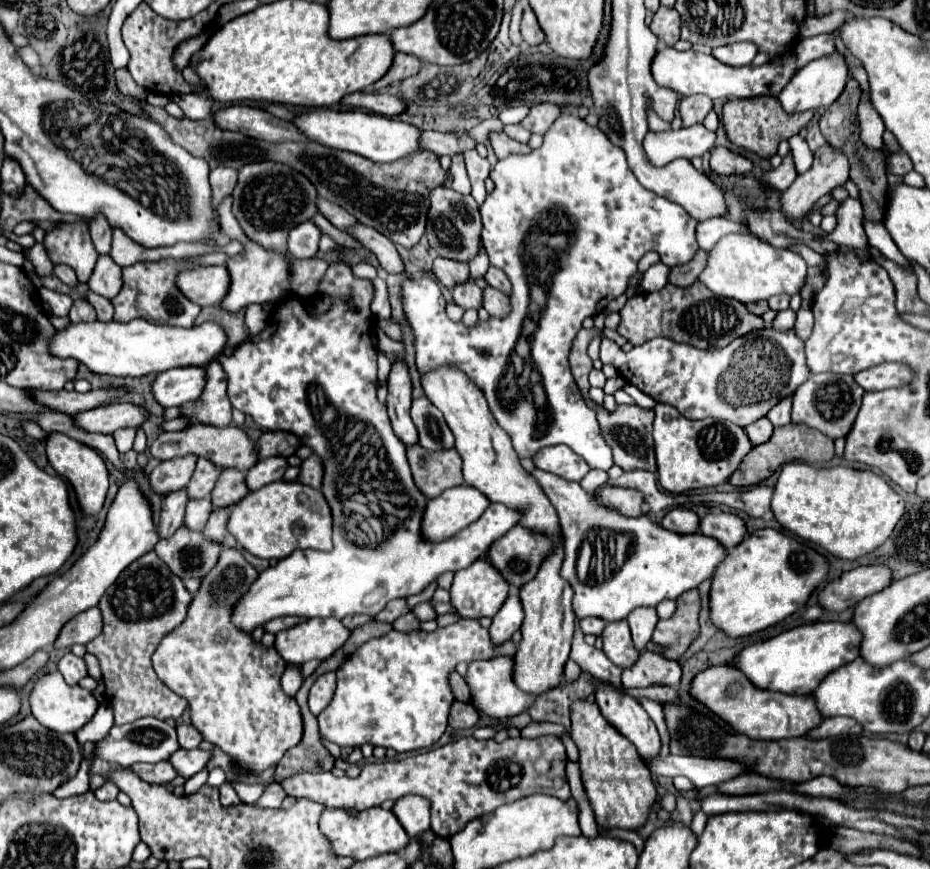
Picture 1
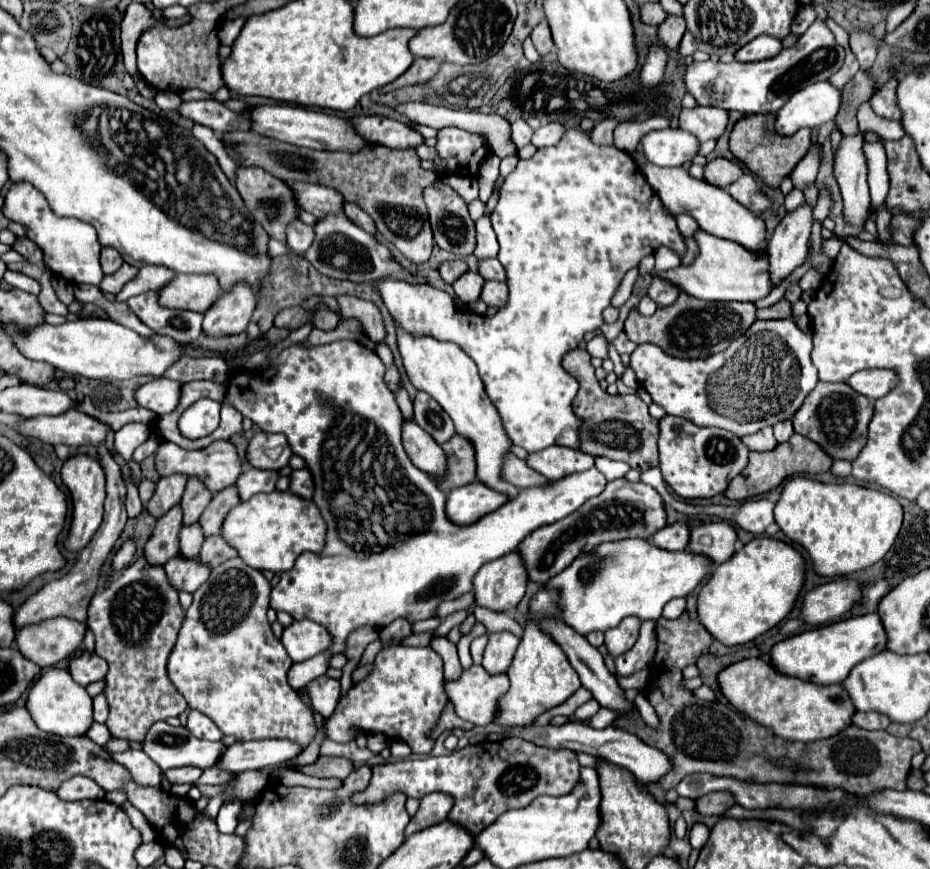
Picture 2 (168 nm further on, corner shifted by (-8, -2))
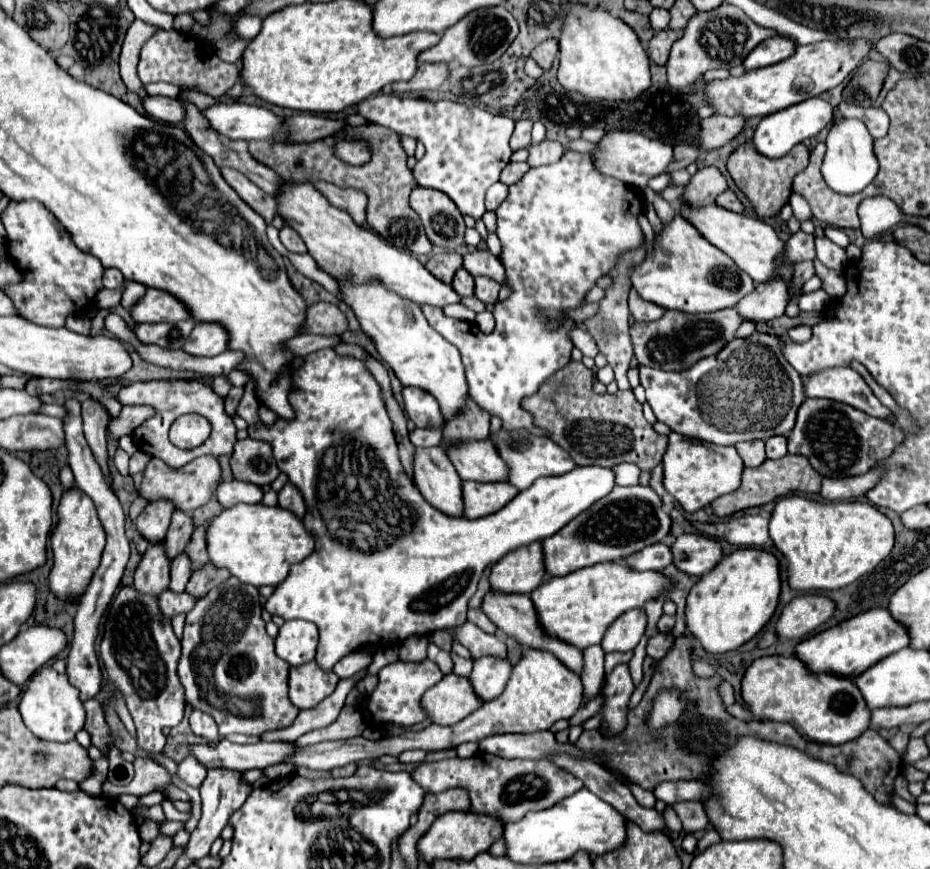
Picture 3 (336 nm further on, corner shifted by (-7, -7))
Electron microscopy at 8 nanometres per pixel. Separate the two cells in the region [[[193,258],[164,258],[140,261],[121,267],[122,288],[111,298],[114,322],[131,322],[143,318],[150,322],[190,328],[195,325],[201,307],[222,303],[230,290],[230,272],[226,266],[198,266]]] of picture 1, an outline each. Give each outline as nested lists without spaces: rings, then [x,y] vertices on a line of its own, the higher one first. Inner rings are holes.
[[[168,257],[158,261],[140,261],[121,267],[122,288],[114,298],[111,298],[111,304],[114,307],[113,321],[125,323],[135,318],[143,318],[150,322],[182,328],[195,325],[201,307],[186,298],[177,286],[179,274],[199,267],[192,259]]]
[[[224,265],[200,266],[179,274],[177,286],[200,307],[213,307],[222,303],[230,290],[230,272]]]

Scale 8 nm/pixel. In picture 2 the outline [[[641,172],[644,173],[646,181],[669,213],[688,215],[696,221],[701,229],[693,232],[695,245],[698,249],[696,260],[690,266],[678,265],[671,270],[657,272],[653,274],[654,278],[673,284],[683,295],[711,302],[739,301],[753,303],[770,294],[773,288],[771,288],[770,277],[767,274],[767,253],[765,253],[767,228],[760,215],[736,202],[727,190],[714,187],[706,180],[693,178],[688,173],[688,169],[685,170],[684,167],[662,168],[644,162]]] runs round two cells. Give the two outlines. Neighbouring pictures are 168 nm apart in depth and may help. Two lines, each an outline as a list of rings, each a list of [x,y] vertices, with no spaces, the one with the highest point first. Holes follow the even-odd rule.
[[[644,162],[641,172],[669,213],[692,217],[703,232],[740,244],[746,251],[750,251],[751,255],[765,253],[767,228],[764,220],[757,213],[736,202],[727,190],[714,187],[706,180],[693,178],[684,167],[662,168]]]
[[[702,230],[693,232],[693,238],[698,249],[696,260],[690,266],[678,265],[671,270],[657,272],[653,274],[654,278],[673,284],[683,295],[711,302],[753,303],[770,294],[773,288],[767,274],[767,253],[751,255],[751,252],[746,251],[740,244],[723,240]]]

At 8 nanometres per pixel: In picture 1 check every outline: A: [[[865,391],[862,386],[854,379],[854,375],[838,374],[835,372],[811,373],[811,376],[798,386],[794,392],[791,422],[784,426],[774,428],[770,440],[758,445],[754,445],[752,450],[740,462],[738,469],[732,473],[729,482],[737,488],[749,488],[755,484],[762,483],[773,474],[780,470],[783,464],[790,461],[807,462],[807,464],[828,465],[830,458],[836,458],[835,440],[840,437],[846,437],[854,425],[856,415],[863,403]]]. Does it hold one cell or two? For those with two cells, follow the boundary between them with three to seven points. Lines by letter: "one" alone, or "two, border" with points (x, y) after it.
A: two, border (791, 422), (806, 423), (825, 433), (834, 441)

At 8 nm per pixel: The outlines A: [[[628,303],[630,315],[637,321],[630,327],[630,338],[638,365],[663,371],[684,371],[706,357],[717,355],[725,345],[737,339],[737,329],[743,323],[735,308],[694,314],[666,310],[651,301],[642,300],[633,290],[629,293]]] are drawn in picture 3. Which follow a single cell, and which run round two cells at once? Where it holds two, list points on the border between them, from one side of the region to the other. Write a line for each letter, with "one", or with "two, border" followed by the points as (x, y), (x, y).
A: two, border (665, 309), (656, 320), (637, 322)

